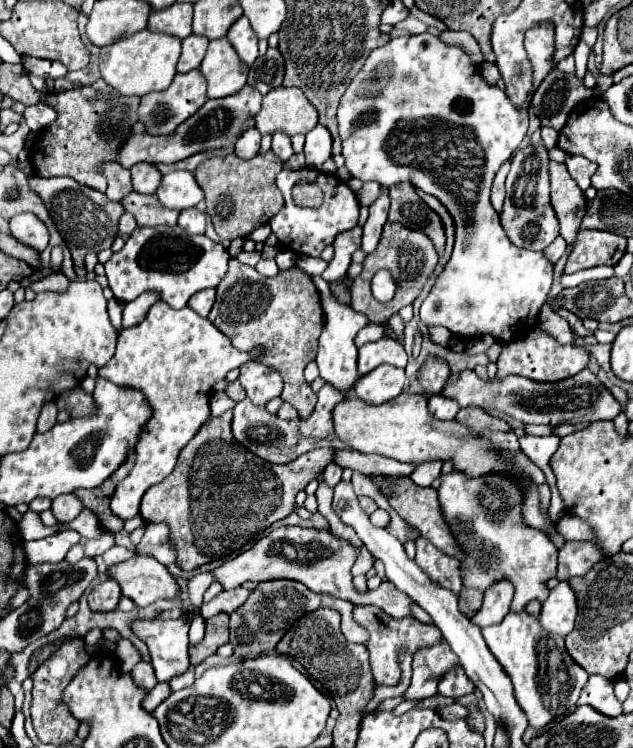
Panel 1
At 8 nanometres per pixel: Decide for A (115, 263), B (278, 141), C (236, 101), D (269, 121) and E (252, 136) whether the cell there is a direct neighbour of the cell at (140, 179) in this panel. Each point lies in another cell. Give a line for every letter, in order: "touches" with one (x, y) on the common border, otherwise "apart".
A: apart
B: apart
C: touches (145, 162)
D: apart
E: apart

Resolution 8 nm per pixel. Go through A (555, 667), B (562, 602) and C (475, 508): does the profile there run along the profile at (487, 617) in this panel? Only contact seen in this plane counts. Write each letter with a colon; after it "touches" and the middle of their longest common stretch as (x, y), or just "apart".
A: touches (498, 622)
B: apart
C: touches (512, 585)

